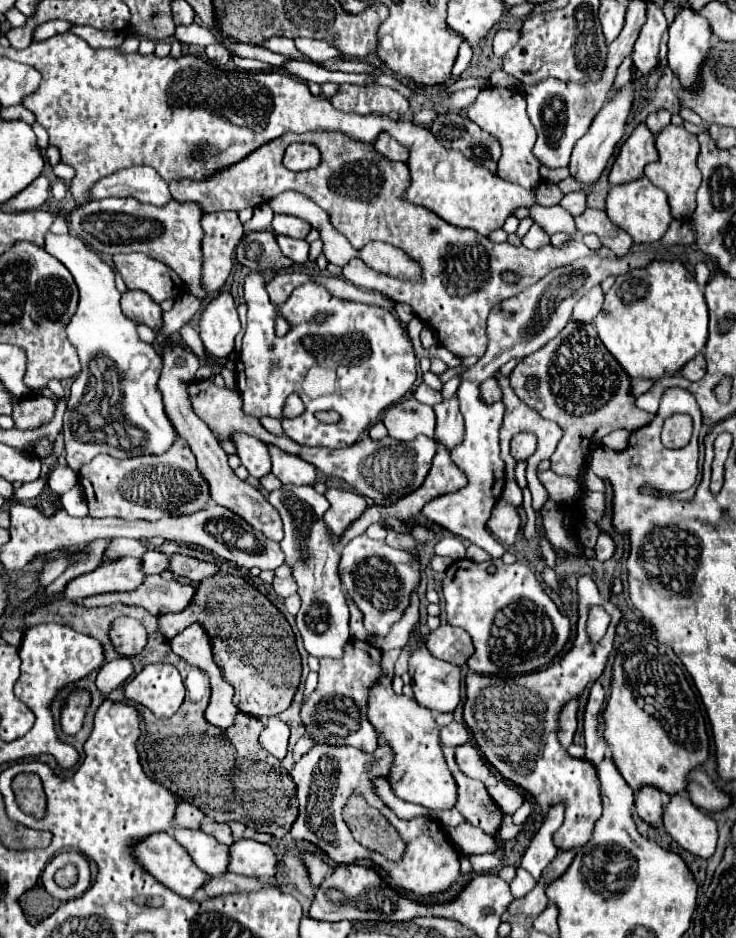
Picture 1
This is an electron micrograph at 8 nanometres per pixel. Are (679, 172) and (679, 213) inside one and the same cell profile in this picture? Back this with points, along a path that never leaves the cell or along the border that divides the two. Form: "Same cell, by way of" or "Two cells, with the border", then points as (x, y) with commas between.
Same cell, by way of (679, 182), (683, 189)

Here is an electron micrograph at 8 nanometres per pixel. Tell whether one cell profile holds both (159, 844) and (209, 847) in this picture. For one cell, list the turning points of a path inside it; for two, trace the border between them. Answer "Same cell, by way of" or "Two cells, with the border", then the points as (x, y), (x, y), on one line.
Two cells, with the border (170, 833), (184, 849), (188, 850), (194, 863), (202, 871), (212, 876)

